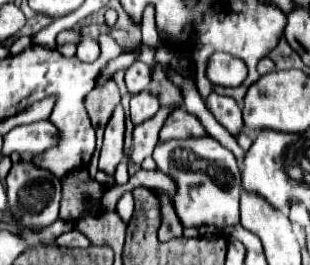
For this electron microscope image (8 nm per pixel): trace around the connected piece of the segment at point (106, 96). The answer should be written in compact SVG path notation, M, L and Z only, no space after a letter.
M107 81L101 89L93 89L85 97L85 109L89 113L89 119L96 131L96 148L91 161L87 165L89 175L94 178L98 172L98 160L103 144L105 125L109 123L109 117L113 115L113 109L119 105L119 89L115 81Z

